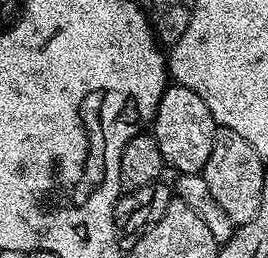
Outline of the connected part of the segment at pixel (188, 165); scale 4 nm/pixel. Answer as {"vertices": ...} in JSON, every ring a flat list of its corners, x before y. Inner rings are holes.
{"vertices":[[178,85,168,86,157,105,153,134,157,141,157,149,161,149,163,162,170,170,172,167,179,175,203,172,209,161,209,153,213,153,216,130,213,113,209,113,205,101,201,101,201,97,193,93,193,89,185,89]]}

